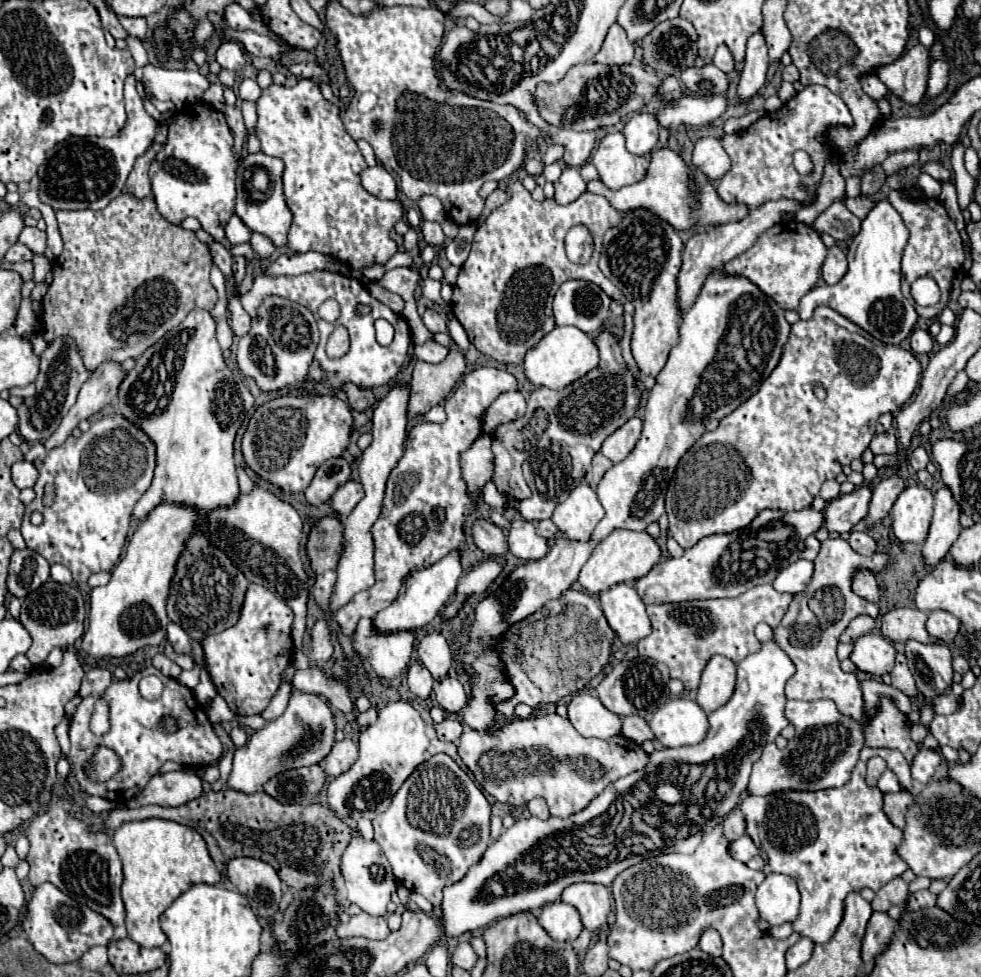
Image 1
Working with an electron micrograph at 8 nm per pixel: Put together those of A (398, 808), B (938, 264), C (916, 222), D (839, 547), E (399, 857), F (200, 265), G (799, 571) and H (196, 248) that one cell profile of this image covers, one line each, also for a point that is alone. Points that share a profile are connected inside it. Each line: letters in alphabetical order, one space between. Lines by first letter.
A E
B C
D
F H
G

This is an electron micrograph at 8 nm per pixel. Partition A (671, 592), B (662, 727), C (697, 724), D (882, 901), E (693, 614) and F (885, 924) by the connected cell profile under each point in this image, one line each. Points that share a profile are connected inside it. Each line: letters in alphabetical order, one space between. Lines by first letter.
A
B C
D
E
F

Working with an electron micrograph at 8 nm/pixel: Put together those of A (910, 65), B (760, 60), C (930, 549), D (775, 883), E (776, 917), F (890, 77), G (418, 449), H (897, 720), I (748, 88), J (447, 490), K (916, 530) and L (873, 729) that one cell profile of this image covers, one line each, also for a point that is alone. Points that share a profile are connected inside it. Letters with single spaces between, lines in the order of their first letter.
A F
B I
C
D E
G J
H L
K

